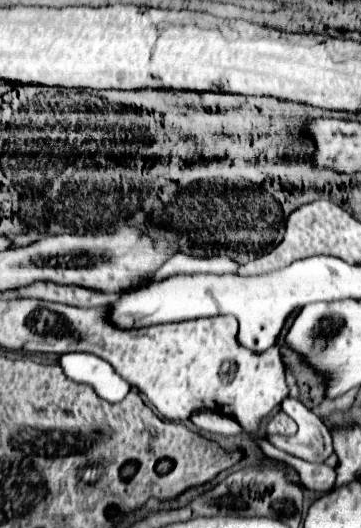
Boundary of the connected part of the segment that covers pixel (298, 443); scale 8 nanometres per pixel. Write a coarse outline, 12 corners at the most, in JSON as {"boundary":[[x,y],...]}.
{"boundary":[[295,399],[281,409],[299,425],[291,437],[267,435],[277,449],[309,463],[333,453],[325,423]]}

